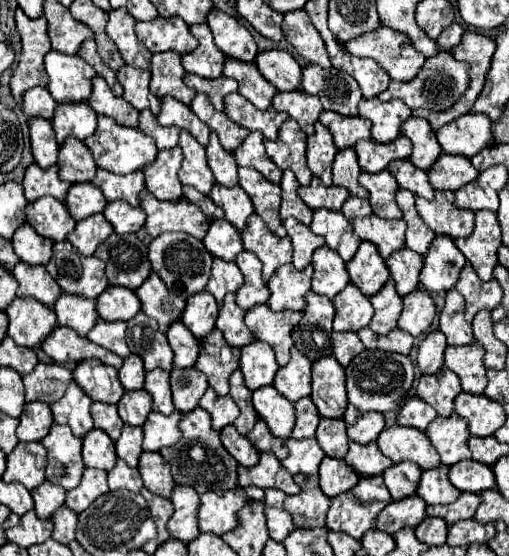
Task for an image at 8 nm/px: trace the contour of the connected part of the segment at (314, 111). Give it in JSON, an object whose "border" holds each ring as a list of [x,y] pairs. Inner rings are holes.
{"border":[[[303,90],[293,92],[277,92],[271,100],[271,106],[277,112],[287,112],[291,118],[299,122],[305,134],[313,134],[313,124],[317,122],[323,106],[317,96],[311,96]]]}

